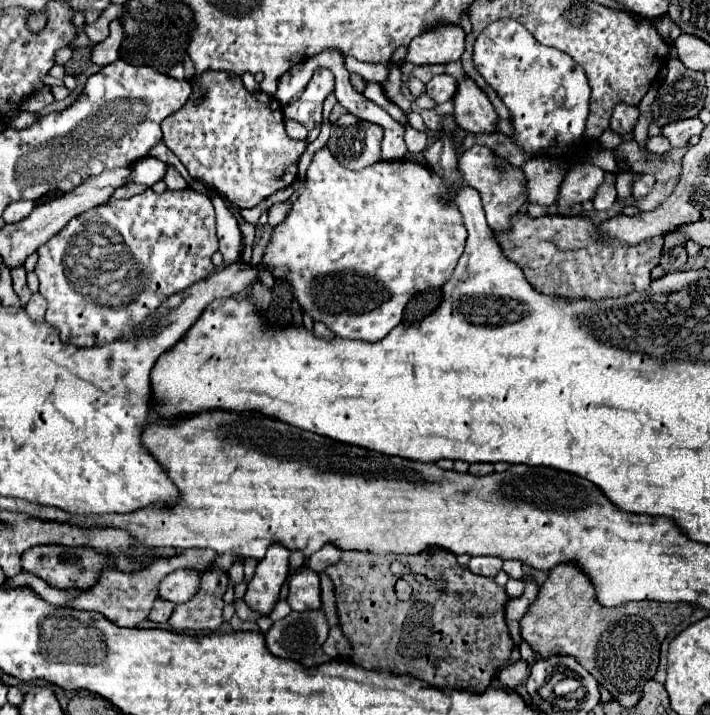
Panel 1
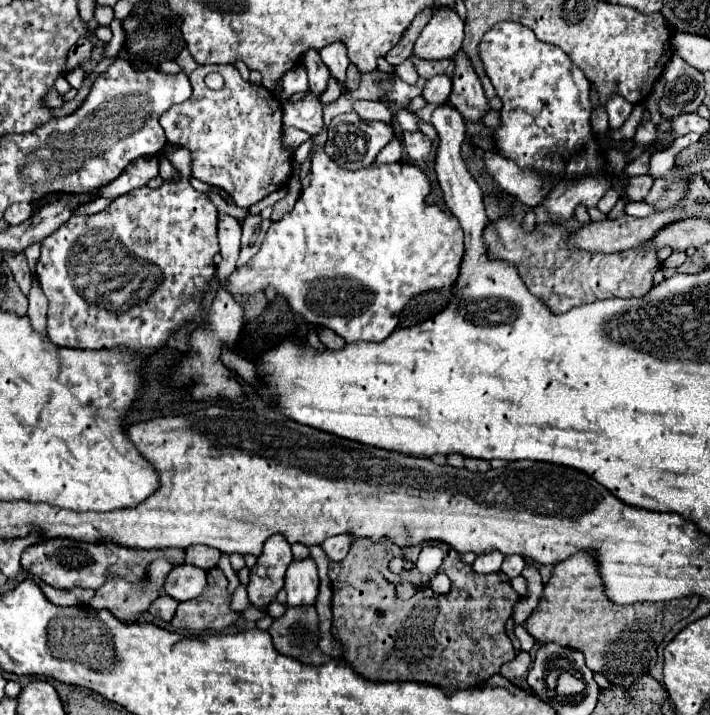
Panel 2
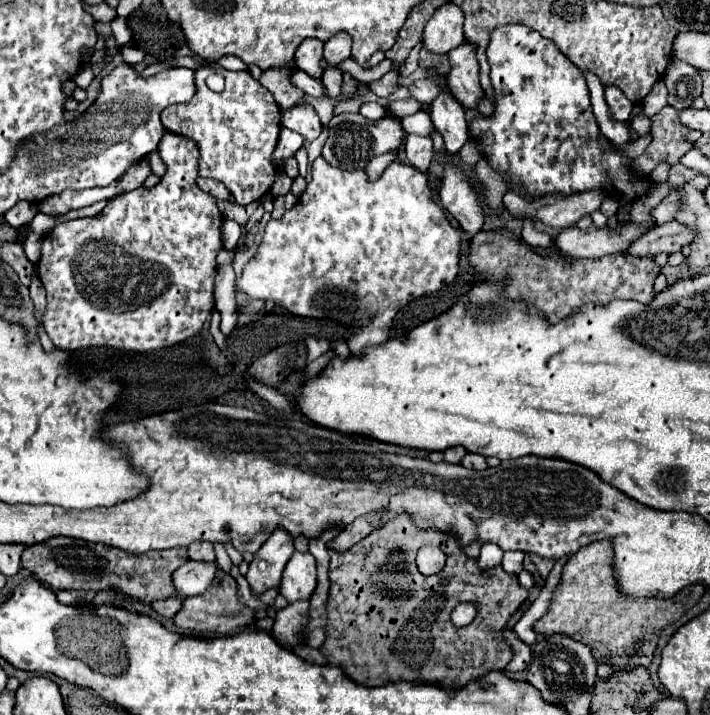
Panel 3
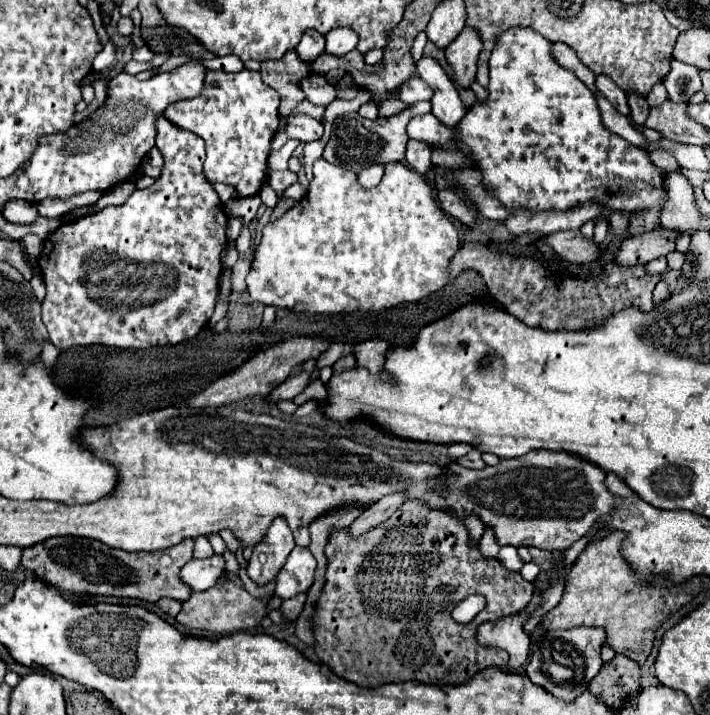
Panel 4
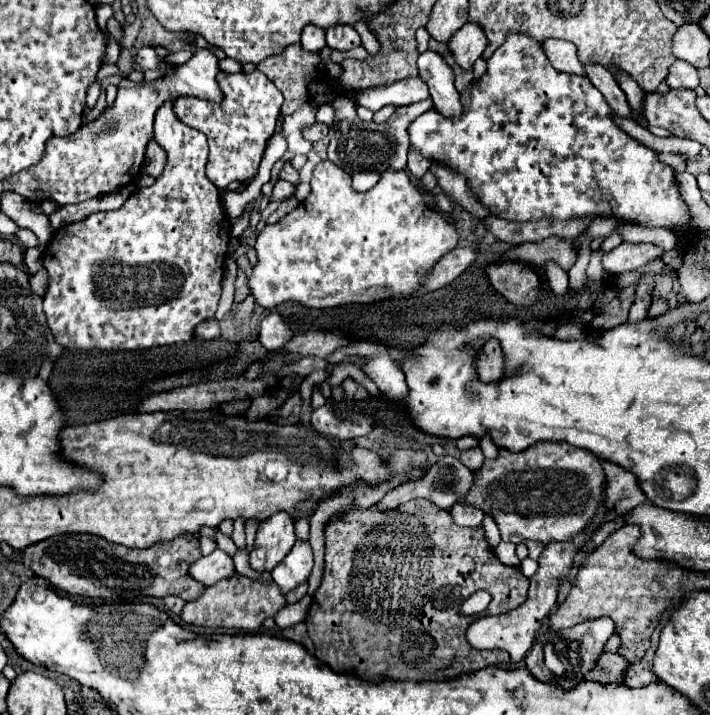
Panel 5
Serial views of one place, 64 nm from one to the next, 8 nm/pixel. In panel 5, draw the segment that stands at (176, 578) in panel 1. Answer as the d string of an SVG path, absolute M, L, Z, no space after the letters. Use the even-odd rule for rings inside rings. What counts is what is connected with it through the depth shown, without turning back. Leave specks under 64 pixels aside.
M216 548L210 556L198 558L190 566L190 576L206 586L212 586L212 584L216 584L216 580L222 580L226 576L234 576L234 574L236 574L234 558L220 548Z

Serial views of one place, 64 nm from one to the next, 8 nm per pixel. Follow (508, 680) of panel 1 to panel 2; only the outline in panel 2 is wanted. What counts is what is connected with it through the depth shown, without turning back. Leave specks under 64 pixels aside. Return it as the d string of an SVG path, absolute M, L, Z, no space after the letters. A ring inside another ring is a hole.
M520 650L512 662L508 662L508 664L502 666L500 674L504 678L508 678L508 680L514 680L514 678L524 676L528 672L528 666L530 666L530 654L524 652L524 650Z

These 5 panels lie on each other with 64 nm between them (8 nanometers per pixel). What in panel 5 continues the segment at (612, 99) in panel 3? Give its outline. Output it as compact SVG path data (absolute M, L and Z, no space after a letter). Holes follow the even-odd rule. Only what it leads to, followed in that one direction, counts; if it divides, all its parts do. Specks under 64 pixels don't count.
M584 64L586 76L590 78L590 82L604 94L604 98L608 100L608 104L612 106L612 110L620 116L620 118L636 119L632 110L627 107L627 98L622 88L618 86L616 78L610 74L610 70L606 70L600 64Z

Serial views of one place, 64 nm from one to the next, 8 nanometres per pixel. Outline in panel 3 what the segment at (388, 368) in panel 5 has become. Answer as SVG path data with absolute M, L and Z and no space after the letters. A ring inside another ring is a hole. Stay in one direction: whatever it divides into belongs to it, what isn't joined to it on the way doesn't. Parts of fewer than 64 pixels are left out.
M316 158L312 164L312 180L308 182L308 188L304 190L304 194L300 196L298 204L288 210L280 220L270 220L266 224L266 232L262 238L262 244L258 248L258 254L246 264L242 278L238 280L238 290L246 292L250 298L258 298L258 300L272 300L274 304L284 306L286 310L290 310L292 314L300 314L300 316L314 316L314 318L332 318L332 320L340 320L344 324L356 326L358 332L354 332L348 340L350 352L360 356L366 348L370 346L380 346L388 340L388 328L392 326L392 318L396 316L396 312L408 304L414 298L420 298L424 294L430 292L438 292L440 288L448 286L454 282L454 278L458 276L458 260L460 260L460 232L450 224L448 216L444 214L442 208L438 208L438 204L432 200L430 194L430 186L426 180L426 174L422 174L420 170L416 170L414 166L402 164L402 162L392 162L388 164L388 168L384 170L384 174L380 176L380 180L376 182L368 182L366 174L362 170L342 170L342 168L334 168L330 166L324 158Z

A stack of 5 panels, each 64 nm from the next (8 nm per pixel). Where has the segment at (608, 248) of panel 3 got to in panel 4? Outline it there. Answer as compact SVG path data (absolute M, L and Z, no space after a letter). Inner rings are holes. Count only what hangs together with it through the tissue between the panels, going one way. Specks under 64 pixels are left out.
M558 232L546 236L546 244L566 264L590 264L598 256L598 246L580 232Z

